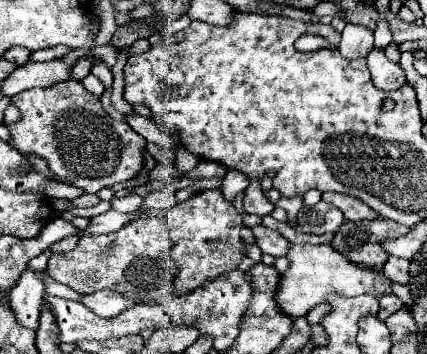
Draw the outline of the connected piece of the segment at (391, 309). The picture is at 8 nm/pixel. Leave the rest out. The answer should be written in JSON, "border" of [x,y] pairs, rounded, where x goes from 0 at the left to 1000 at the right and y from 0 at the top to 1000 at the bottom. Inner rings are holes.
{"border":[[[911,828],[911,833],[902,833],[902,839],[888,839],[888,856],[892,856],[892,873],[888,873],[883,895],[888,895],[892,907],[902,907],[916,884],[925,884],[925,879],[934,879],[934,873],[948,867],[944,850],[939,850],[930,833],[920,833],[920,828]]]}

